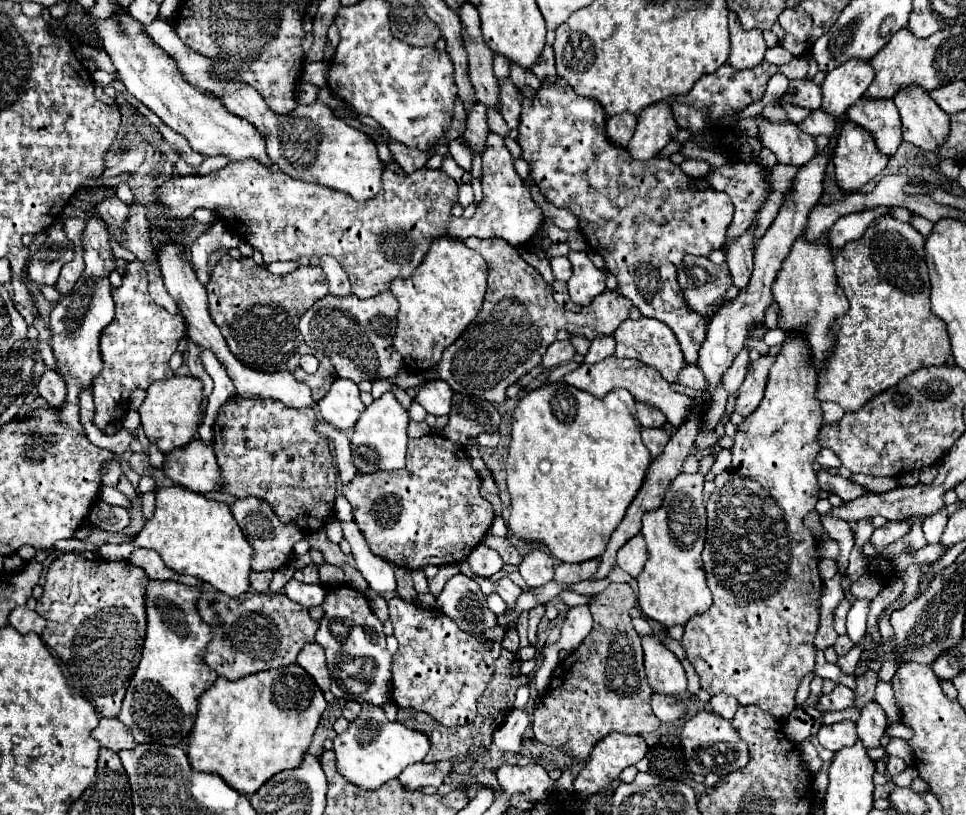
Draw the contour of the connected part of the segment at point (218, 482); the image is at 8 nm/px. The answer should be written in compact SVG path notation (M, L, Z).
M192 440L188 446L166 454L162 472L176 484L200 494L216 492L224 484L212 442L204 440Z

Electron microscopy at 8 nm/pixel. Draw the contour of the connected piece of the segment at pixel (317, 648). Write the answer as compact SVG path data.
M316 642L306 644L306 648L300 650L298 654L298 664L314 678L318 688L322 692L330 690L330 674L326 668L326 658L324 658L324 648Z

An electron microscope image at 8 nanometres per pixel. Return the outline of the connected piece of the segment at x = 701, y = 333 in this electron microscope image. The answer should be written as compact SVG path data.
M558 78L556 84L542 84L534 100L528 102L528 98L522 96L518 144L524 160L530 164L530 176L554 206L568 208L576 214L580 220L580 232L586 236L592 252L600 254L608 270L616 276L618 294L626 296L642 312L642 316L664 322L678 336L686 364L698 366L698 348L706 338L708 320L694 314L694 310L686 304L676 282L676 268L686 254L708 256L724 244L726 228L734 216L732 200L704 182L690 188L690 176L686 176L680 166L672 164L668 158L650 158L646 162L632 160L624 148L610 144L606 138L606 114L602 106L570 90L572 88Z

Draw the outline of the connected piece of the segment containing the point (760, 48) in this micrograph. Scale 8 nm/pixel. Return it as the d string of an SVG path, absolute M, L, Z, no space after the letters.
M734 12L728 14L728 28L730 28L730 40L732 40L728 64L736 70L758 66L764 60L764 52L768 48L762 38L762 30L744 30L738 24L738 16Z

